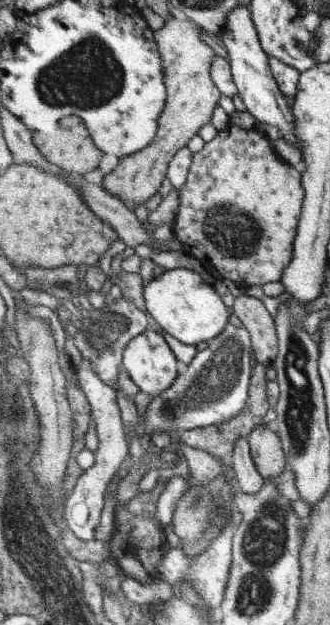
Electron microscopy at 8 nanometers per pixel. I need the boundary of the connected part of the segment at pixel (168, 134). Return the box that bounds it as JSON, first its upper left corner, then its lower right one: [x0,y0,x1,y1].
[102,16,222,207]

